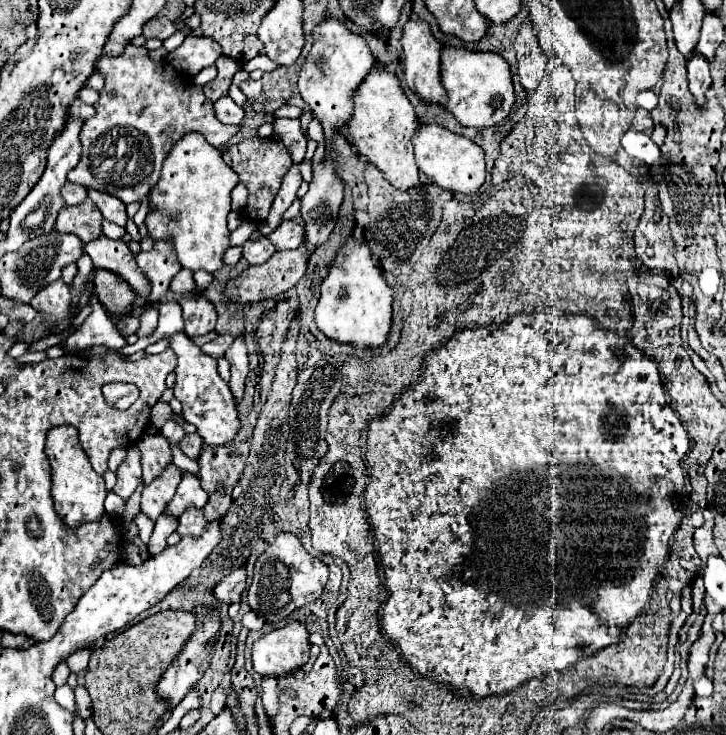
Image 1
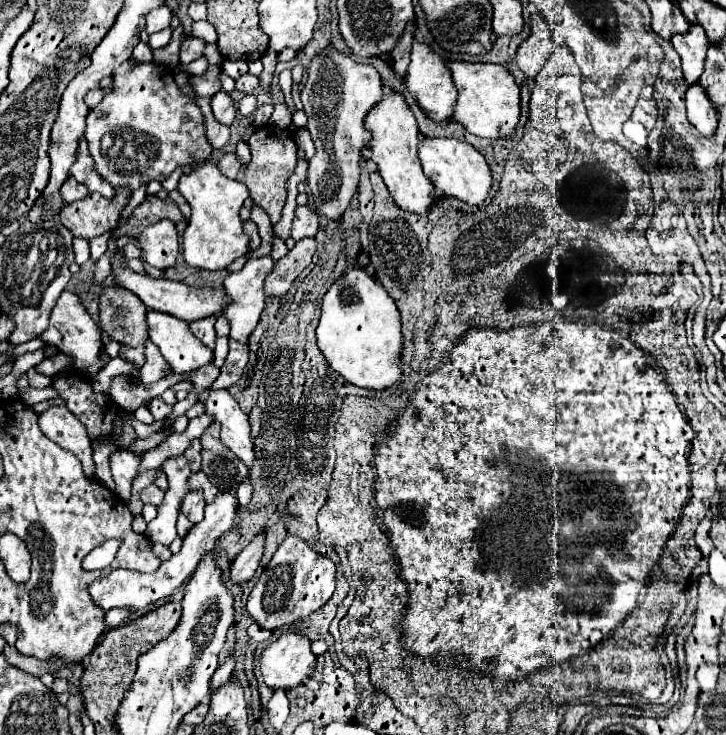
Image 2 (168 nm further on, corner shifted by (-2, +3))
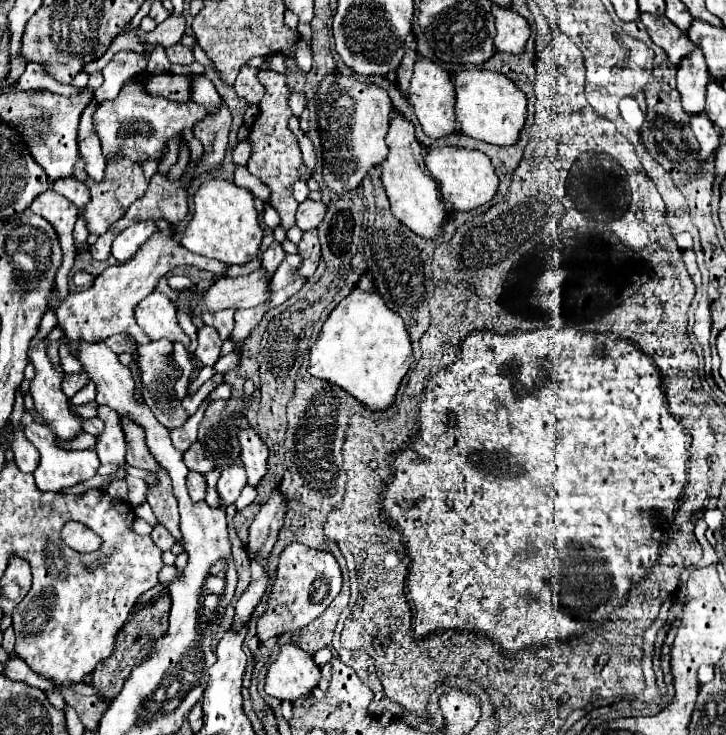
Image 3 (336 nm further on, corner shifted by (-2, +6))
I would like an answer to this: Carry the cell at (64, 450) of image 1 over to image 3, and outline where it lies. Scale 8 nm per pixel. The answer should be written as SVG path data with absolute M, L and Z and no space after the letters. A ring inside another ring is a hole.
M43 339L29 349L29 361L35 369L35 377L31 381L31 397L41 417L51 421L51 431L55 437L69 441L81 433L81 421L69 413L67 397L61 391L63 373L53 367L51 359L47 357L47 347L49 339Z

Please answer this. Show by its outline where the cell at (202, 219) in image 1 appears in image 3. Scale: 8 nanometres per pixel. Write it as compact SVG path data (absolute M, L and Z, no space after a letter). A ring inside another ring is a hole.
M225 179L205 181L195 193L195 215L183 231L181 243L191 253L217 259L225 265L247 265L261 253L263 229L257 221L253 195Z

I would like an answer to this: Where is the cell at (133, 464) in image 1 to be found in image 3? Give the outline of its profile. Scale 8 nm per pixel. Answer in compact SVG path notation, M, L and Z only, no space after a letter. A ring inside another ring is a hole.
M99 407L99 419L103 419L105 429L97 437L97 447L95 447L101 459L101 467L97 474L104 476L117 471L119 465L125 463L127 445L125 445L125 433L121 427L119 413L115 413L109 407Z

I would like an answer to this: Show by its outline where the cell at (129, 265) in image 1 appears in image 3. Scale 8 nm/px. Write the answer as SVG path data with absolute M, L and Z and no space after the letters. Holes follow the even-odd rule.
M259 267L251 275L245 277L225 277L215 281L203 295L203 299L195 293L191 301L191 293L183 291L179 297L179 307L189 313L203 313L203 311L221 311L221 309L245 309L255 307L259 303L265 303L271 295L271 279L267 277L267 271Z

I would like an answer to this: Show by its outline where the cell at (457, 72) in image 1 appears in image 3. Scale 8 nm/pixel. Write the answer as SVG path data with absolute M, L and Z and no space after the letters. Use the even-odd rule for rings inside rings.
M471 69L457 73L453 83L457 93L457 123L465 135L499 147L509 147L519 141L519 133L527 119L527 97L511 79L507 79L503 73Z

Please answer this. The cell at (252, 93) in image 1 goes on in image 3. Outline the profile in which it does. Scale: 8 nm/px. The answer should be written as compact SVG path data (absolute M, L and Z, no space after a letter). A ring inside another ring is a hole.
M243 65L241 67L233 89L237 91L237 95L241 99L245 99L251 105L257 105L261 101L263 93L265 93L265 87L257 81L257 69L251 67L251 65Z

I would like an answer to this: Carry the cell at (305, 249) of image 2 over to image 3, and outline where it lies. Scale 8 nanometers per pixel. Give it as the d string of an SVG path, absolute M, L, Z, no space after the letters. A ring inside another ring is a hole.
M317 229L303 233L303 239L299 243L299 253L303 257L303 265L299 267L299 275L311 277L315 273L315 269L319 265L319 257L321 257L321 245L317 239Z

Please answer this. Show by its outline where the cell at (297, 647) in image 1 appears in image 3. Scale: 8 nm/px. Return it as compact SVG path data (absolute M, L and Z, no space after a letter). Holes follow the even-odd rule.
M285 645L277 661L269 665L269 673L265 679L265 693L279 701L297 701L299 697L309 695L319 685L319 681L321 681L321 671L315 665L313 657L295 645Z

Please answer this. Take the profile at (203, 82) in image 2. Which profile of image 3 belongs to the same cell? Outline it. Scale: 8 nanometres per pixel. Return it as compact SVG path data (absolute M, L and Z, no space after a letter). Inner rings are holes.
M161 73L161 75L151 75L145 79L145 91L149 95L159 95L169 101L189 101L189 87L191 81L185 75L173 75L173 73Z

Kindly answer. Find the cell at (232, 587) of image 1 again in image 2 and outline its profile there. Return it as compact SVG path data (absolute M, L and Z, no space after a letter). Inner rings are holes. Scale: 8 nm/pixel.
M265 534L255 536L255 540L233 560L233 564L231 564L231 582L233 584L243 584L255 574L259 560L263 556L263 542L265 542Z

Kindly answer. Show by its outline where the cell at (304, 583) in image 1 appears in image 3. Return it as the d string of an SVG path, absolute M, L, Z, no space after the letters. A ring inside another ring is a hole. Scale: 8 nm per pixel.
M301 543L289 545L277 567L277 579L269 595L269 609L257 623L259 641L279 637L289 631L297 631L317 619L341 591L341 571L335 557L327 551L315 551Z

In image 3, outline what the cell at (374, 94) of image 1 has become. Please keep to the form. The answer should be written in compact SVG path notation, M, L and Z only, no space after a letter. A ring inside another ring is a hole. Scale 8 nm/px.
M395 115L391 119L391 127L387 133L389 157L381 165L381 181L385 185L387 197L391 201L391 213L397 221L401 221L407 229L417 233L419 237L437 239L441 235L441 227L447 219L447 211L439 193L439 185L433 181L431 173L425 169L423 155L427 153L421 143L415 139L413 123L403 115Z

